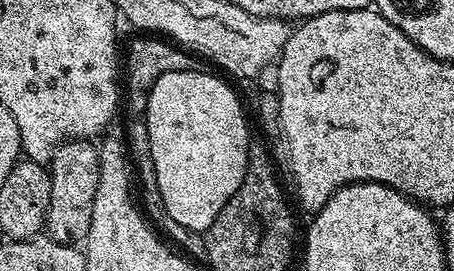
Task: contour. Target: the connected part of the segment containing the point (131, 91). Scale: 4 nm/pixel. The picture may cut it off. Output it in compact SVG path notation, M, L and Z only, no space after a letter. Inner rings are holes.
M134 36L130 47L124 50L124 110L126 106L126 134L124 145L129 157L152 158L152 144L148 140L146 131L146 101L150 95L152 84L164 76L164 72L172 69L200 70L204 62L201 57L187 52L183 47L170 40L163 40L158 36Z

